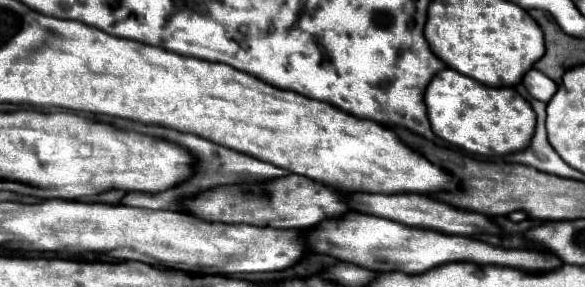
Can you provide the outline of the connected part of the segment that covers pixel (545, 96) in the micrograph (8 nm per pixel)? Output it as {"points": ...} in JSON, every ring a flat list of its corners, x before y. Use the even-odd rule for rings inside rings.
{"points":[[530,69,522,83,534,99,544,101,544,103,548,103,548,99,552,99,554,91,558,89,558,85,552,79,548,79,544,73,540,73,538,69]]}

